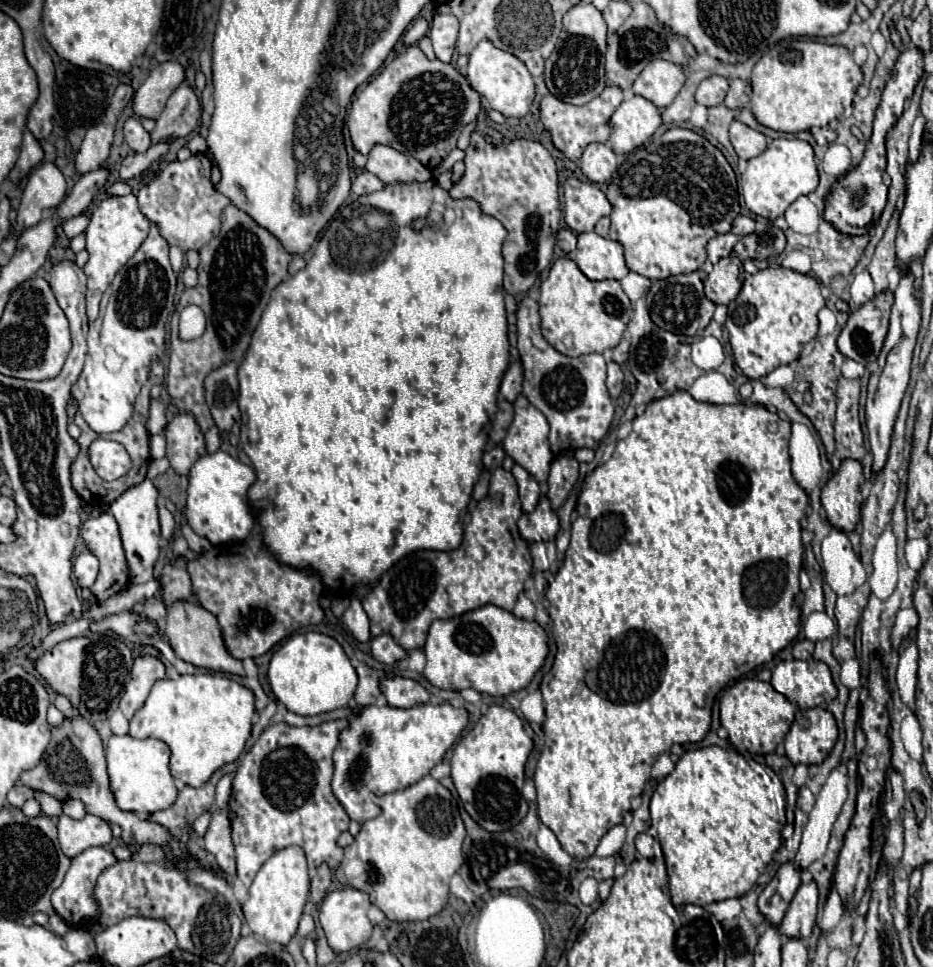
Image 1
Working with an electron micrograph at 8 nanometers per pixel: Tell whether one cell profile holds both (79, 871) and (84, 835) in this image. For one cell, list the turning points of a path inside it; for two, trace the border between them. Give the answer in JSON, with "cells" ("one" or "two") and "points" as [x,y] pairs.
{"cells":"two","points":[[71,860],[73,859],[73,857],[76,857],[77,855],[83,853],[85,849],[89,849],[89,847],[111,847]]}

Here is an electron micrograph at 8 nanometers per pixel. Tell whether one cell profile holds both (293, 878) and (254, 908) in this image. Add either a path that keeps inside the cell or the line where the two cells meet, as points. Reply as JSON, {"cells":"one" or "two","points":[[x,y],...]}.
{"cells":"one","points":[[255,908]]}

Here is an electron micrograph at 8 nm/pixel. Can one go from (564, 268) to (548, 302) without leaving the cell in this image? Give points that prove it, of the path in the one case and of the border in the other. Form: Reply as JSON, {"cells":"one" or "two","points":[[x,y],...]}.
{"cells":"one","points":[[564,284]]}

